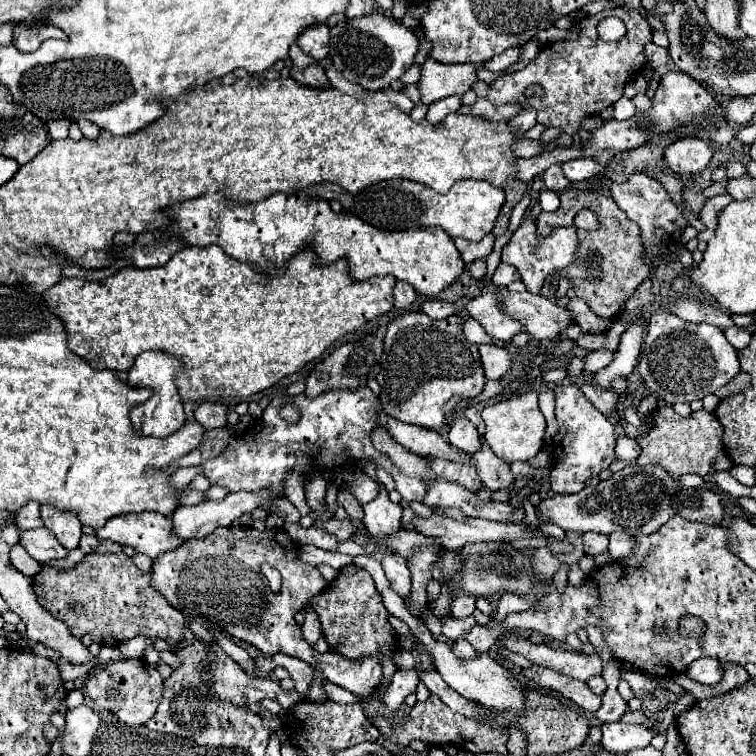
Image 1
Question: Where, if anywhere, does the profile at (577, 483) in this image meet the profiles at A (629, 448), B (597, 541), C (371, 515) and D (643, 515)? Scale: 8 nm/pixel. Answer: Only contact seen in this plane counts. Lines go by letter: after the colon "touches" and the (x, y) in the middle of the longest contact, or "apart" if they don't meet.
A: touches (614, 447)
B: apart
C: apart
D: touches (572, 493)

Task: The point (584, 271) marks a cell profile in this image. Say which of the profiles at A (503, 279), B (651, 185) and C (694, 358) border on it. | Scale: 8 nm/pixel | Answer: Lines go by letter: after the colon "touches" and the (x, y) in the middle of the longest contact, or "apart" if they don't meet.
A: apart
B: touches (628, 218)
C: apart

